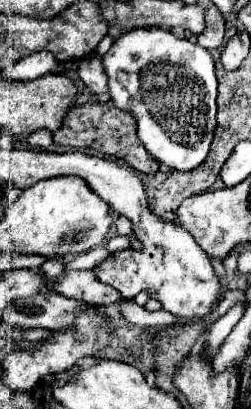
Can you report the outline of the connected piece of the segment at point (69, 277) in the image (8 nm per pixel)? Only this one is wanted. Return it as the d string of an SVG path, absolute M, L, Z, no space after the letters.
M72 270L62 274L60 282L54 284L54 290L64 294L66 298L82 300L90 306L110 306L110 302L98 302L98 300L112 300L114 304L122 298L116 288L102 284L92 270Z

